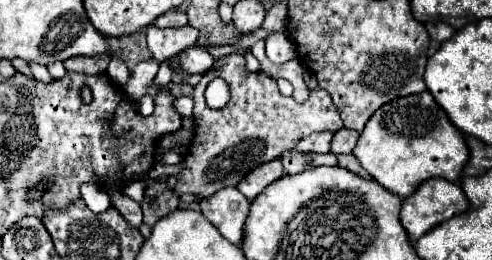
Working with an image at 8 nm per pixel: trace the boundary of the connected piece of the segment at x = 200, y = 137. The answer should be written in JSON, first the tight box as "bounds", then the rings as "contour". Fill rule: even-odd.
{"bounds":[175,52,343,198],"contour":[[[231,52],[221,58],[221,66],[209,70],[193,90],[193,122],[195,132],[189,142],[187,154],[183,158],[185,168],[177,176],[175,194],[197,194],[209,198],[227,186],[237,186],[243,176],[263,162],[279,158],[283,152],[291,150],[301,138],[313,132],[337,132],[343,128],[337,108],[331,96],[323,88],[309,92],[309,98],[301,104],[293,96],[281,96],[275,78],[263,72],[249,72],[245,68],[245,58],[239,52]],[[213,78],[223,78],[229,84],[231,98],[225,108],[211,110],[205,104],[205,88]]]}

